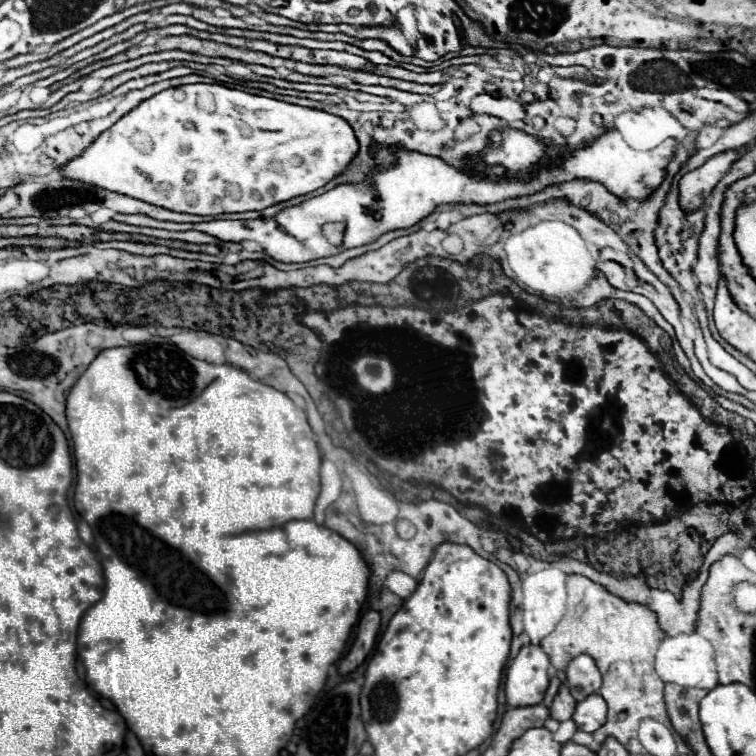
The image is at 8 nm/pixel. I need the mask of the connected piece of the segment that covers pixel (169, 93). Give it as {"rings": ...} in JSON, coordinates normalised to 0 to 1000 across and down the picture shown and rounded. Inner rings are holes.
{"rings":[[[261,110],[229,115],[192,131],[149,168],[136,173],[110,205],[102,205],[94,216],[78,221],[78,229],[89,237],[152,253],[226,279],[292,284],[308,279],[345,279],[356,271],[411,255],[454,229],[472,205],[472,197],[475,192],[464,165],[446,152],[332,126],[292,110]]]}

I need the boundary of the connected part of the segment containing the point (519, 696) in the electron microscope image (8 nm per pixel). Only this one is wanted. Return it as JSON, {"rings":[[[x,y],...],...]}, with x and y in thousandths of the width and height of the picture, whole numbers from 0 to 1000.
{"rings":[[[694,853],[671,885],[671,930],[679,935],[716,930],[726,909],[726,880],[726,869],[716,853]]]}

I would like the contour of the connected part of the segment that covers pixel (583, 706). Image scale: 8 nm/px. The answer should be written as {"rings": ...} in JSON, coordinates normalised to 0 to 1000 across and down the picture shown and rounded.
{"rings":[[[787,917],[787,919],[779,919],[776,925],[771,925],[769,930],[763,930],[763,938],[758,943],[758,954],[771,967],[779,967],[779,970],[790,967],[803,954],[800,925],[792,917]]]}

